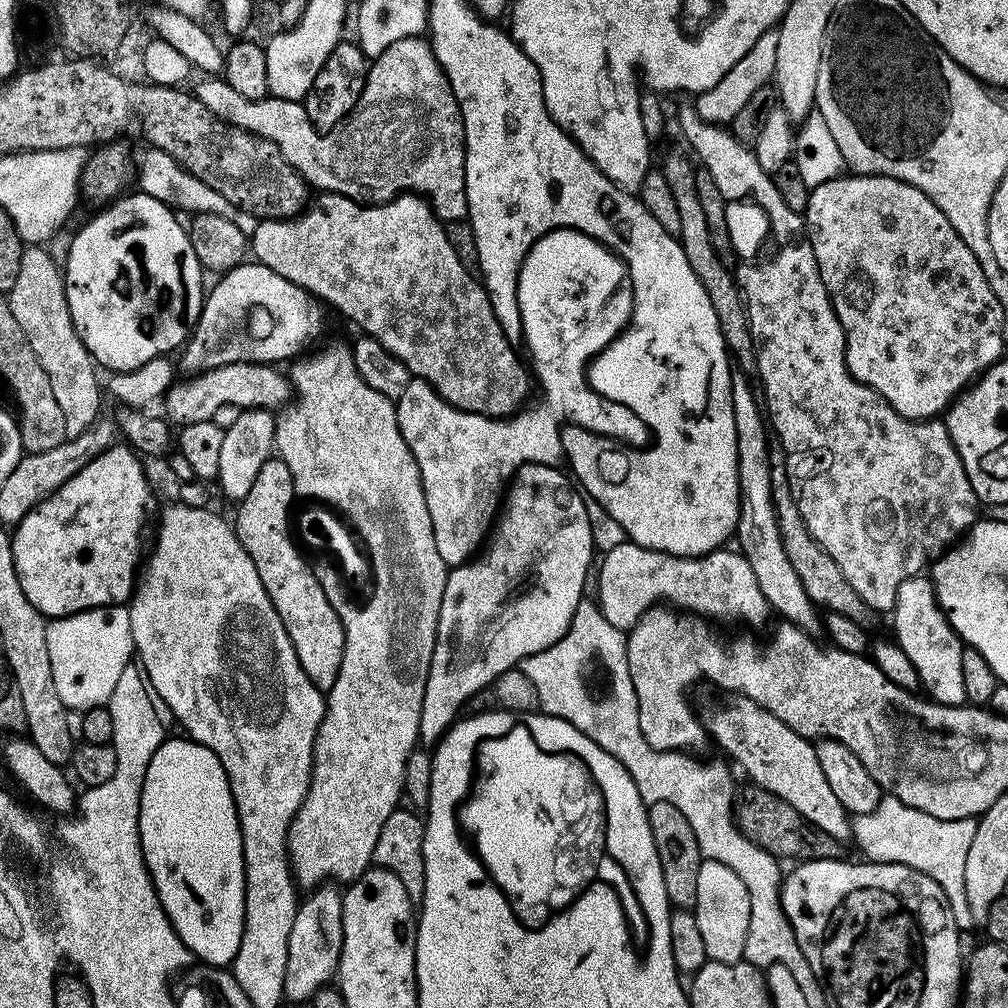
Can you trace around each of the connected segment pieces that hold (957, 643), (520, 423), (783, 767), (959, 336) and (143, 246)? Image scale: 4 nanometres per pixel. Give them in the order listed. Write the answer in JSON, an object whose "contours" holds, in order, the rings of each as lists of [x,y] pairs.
{"contours":[[[[927,575],[911,576],[909,580],[902,582],[902,586],[898,586],[896,605],[891,610],[890,619],[892,628],[896,631],[894,639],[906,658],[914,662],[914,670],[923,691],[937,704],[963,705],[962,654],[965,645],[944,616],[944,611],[936,600],[936,592],[932,589],[931,579]]],[[[556,228],[534,242],[520,263],[520,273],[514,285],[516,312],[520,315],[520,328],[524,331],[524,344],[528,347],[527,359],[535,383],[536,380],[540,383],[540,392],[544,395],[533,408],[525,406],[519,412],[503,418],[464,412],[446,403],[425,380],[409,379],[406,390],[402,390],[400,399],[395,401],[398,430],[402,438],[406,438],[406,446],[410,446],[410,454],[414,454],[418,462],[426,510],[430,510],[430,526],[434,530],[434,542],[438,545],[438,554],[442,554],[442,562],[455,566],[467,564],[473,559],[501,511],[506,485],[516,475],[517,468],[523,464],[556,466],[565,459],[566,448],[564,452],[564,444],[560,441],[560,423],[563,420],[569,420],[580,428],[586,427],[589,420],[596,424],[597,437],[612,442],[623,441],[620,439],[624,432],[620,427],[625,424],[630,429],[628,436],[631,447],[640,448],[640,440],[644,440],[644,424],[640,424],[632,412],[626,412],[623,406],[596,399],[586,387],[588,378],[585,368],[589,363],[585,357],[586,342],[593,329],[594,318],[598,318],[602,306],[625,280],[626,265],[612,249],[572,228]]],[[[737,695],[728,698],[725,704],[716,704],[702,712],[702,723],[705,733],[716,739],[722,751],[736,759],[737,766],[752,779],[749,781],[755,787],[778,794],[782,802],[790,802],[802,818],[835,840],[844,842],[853,835],[850,814],[842,802],[838,802],[838,794],[830,790],[830,782],[826,782],[826,774],[822,774],[818,762],[816,744],[809,737],[799,736],[762,706]]],[[[841,174],[836,179],[822,182],[817,188],[809,191],[808,205],[802,215],[806,225],[806,238],[812,244],[822,282],[844,331],[844,357],[848,363],[848,372],[859,384],[873,388],[895,412],[902,414],[907,420],[931,420],[939,417],[981,372],[986,371],[991,364],[1005,355],[1006,321],[1002,318],[1002,306],[998,298],[994,298],[994,290],[990,290],[990,282],[986,282],[986,274],[982,274],[978,258],[970,254],[970,246],[962,242],[954,226],[950,226],[946,214],[942,214],[942,210],[938,210],[938,206],[934,206],[934,202],[930,202],[930,198],[922,194],[922,190],[889,176]]],[[[133,191],[133,196],[129,194],[121,195],[111,201],[107,206],[101,207],[97,216],[92,216],[76,232],[76,237],[68,244],[68,257],[62,261],[62,275],[64,280],[65,298],[69,306],[70,318],[73,320],[73,328],[78,334],[78,338],[85,344],[86,350],[101,369],[108,368],[109,373],[129,372],[146,362],[150,362],[159,356],[168,356],[175,353],[187,341],[191,331],[196,327],[200,311],[204,305],[206,295],[206,283],[204,284],[205,269],[200,267],[198,254],[194,254],[194,246],[188,237],[187,227],[175,216],[169,205],[164,204],[158,198],[147,196],[144,192]]]]}

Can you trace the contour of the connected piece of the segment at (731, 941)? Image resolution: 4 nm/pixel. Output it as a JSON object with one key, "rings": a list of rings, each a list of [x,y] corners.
{"rings":[[[701,859],[696,885],[698,898],[694,911],[709,961],[723,964],[741,963],[744,959],[743,946],[751,914],[750,895],[747,893],[746,884],[730,870],[730,866],[718,861]]]}

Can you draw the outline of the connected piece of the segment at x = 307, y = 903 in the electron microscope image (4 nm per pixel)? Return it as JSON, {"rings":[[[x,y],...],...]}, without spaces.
{"rings":[[[325,882],[309,891],[299,901],[294,914],[294,926],[290,926],[290,942],[286,946],[286,978],[284,1000],[311,1001],[318,989],[337,975],[342,954],[342,910],[344,897],[335,883]]]}

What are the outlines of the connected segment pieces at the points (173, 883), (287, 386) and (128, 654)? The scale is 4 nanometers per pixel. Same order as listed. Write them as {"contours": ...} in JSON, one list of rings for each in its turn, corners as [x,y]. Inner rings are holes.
{"contours":[[[[191,738],[183,739],[165,739],[163,746],[154,754],[154,758],[150,758],[150,766],[146,770],[146,778],[140,795],[140,849],[144,855],[144,864],[148,868],[152,885],[156,887],[156,897],[159,898],[178,938],[182,938],[182,942],[197,961],[208,966],[228,966],[238,954],[238,946],[242,942],[244,929],[244,855],[242,854],[240,823],[230,790],[230,782],[226,778],[226,770],[222,770],[222,762],[218,762],[216,755],[206,746],[196,743]]],[[[227,364],[210,368],[207,372],[189,375],[188,380],[177,379],[164,393],[163,415],[173,425],[207,425],[218,406],[238,406],[245,408],[267,408],[280,410],[293,399],[294,393],[289,377],[279,372],[279,367],[271,364]],[[176,423],[176,424],[175,424]]],[[[110,604],[106,608],[87,608],[72,616],[61,616],[47,625],[45,636],[54,687],[65,707],[83,710],[107,705],[118,677],[134,656],[127,607]]]]}

